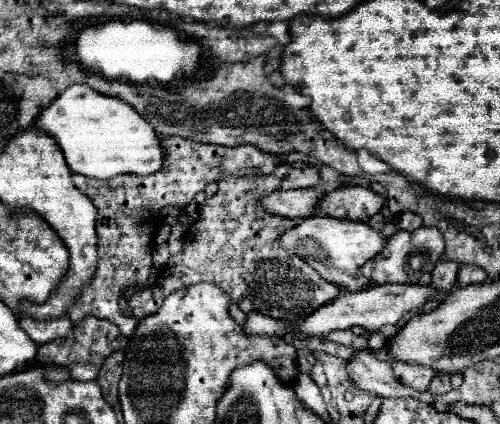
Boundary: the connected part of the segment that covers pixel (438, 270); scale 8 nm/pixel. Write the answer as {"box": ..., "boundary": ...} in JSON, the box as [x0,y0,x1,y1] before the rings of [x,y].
{"box":[432,262,458,292],"boundary":[[[438,262],[432,272],[432,288],[438,292],[450,292],[456,284],[458,266],[454,262]]]}

